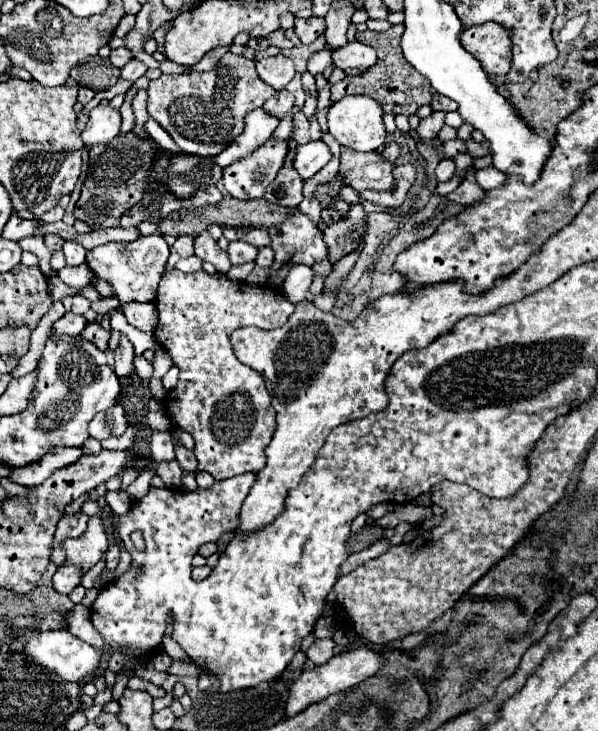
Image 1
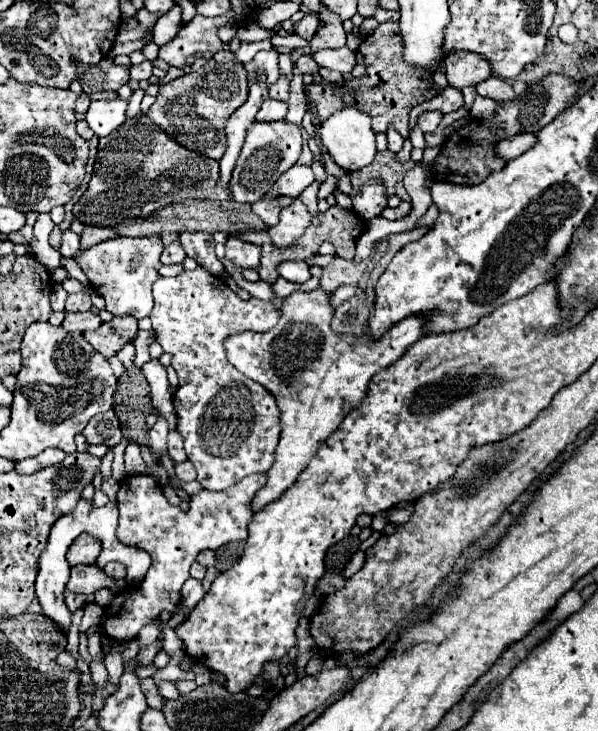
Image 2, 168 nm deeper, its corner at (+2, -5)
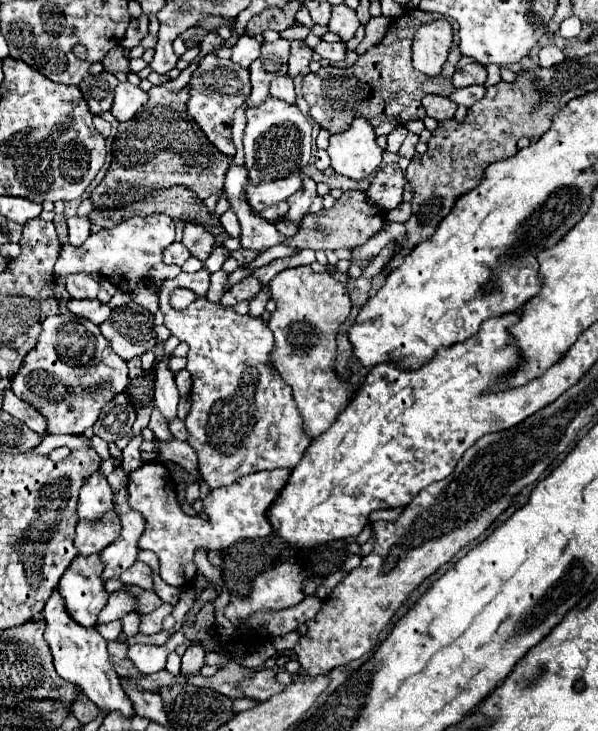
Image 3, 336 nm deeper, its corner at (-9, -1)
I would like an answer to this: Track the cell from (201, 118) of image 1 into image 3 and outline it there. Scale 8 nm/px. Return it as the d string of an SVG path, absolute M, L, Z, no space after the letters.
M211 52L201 58L185 90L189 94L189 100L187 100L189 116L197 122L197 126L205 132L205 136L217 150L221 150L227 156L235 156L235 144L231 140L231 124L233 124L233 112L251 94L249 70L231 60L221 60L215 56L215 52Z

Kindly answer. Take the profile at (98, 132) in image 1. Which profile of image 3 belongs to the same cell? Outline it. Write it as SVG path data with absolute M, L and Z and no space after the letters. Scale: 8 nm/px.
M121 82L115 88L111 114L115 116L117 122L127 122L145 102L147 102L147 92L143 92L139 86L133 86L129 82Z

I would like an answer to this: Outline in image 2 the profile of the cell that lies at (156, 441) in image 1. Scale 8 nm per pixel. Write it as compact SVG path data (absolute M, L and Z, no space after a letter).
M158 418L150 430L150 448L156 456L166 452L166 444L164 444L166 436L168 436L168 422L164 418Z

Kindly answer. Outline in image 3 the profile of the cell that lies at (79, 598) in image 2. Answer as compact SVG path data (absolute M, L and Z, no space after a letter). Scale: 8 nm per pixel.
M99 554L75 556L59 580L59 592L67 612L81 626L95 626L97 614L107 604L109 594L103 588L101 572L103 564L99 562Z

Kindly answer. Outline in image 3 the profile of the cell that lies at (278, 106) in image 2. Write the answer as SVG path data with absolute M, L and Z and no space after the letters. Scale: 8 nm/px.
M281 76L281 78L275 78L271 82L271 94L287 104L295 104L295 88L293 88L293 80L289 76Z

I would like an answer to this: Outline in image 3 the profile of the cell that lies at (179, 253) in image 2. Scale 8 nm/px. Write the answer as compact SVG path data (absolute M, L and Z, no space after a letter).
M173 242L171 246L167 246L163 250L163 262L165 264L177 264L177 266L181 266L189 256L191 256L189 250L181 242Z

